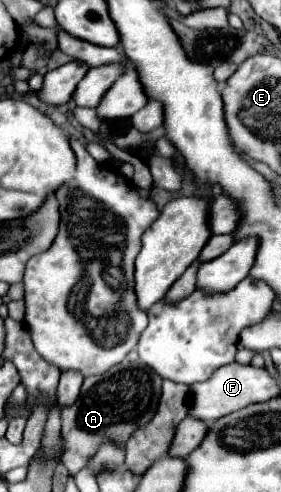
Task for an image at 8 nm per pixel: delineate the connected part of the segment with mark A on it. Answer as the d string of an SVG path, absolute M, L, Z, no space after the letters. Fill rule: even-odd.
M124 360L122 364L110 368L106 374L84 378L76 404L62 408L62 440L66 446L62 464L68 468L68 472L76 474L82 470L104 440L124 448L128 436L144 428L144 424L148 424L148 420L152 420L156 414L160 392L162 378L142 362Z

